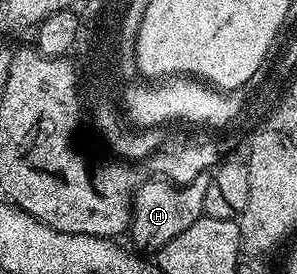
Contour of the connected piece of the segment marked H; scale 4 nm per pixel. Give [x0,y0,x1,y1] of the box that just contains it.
[129,171,211,250]

